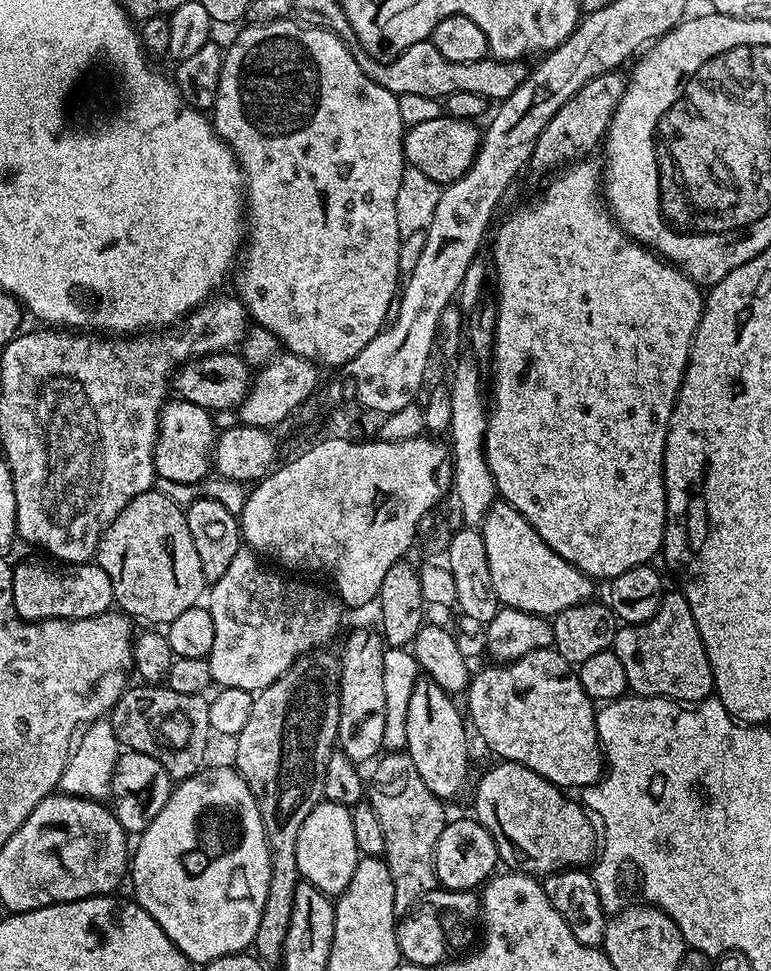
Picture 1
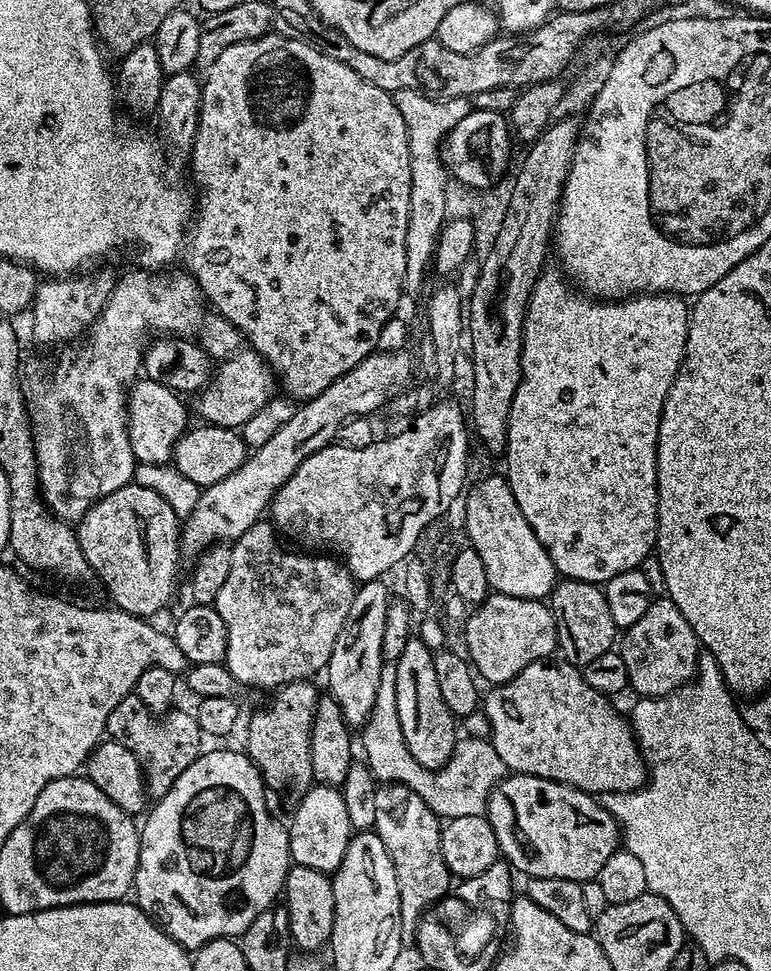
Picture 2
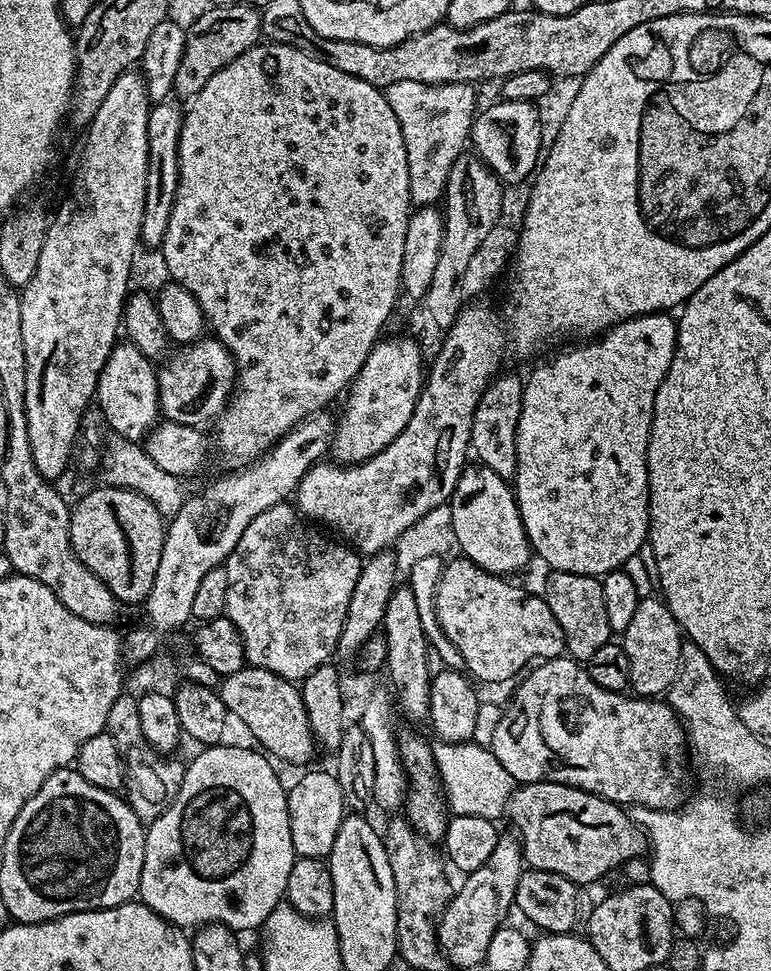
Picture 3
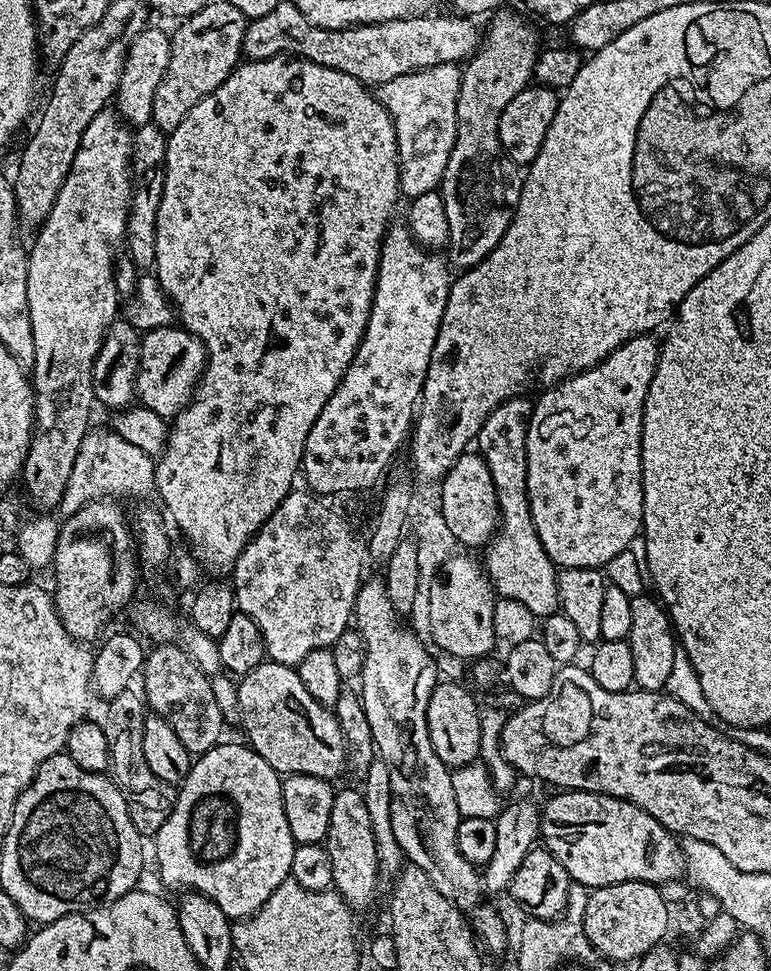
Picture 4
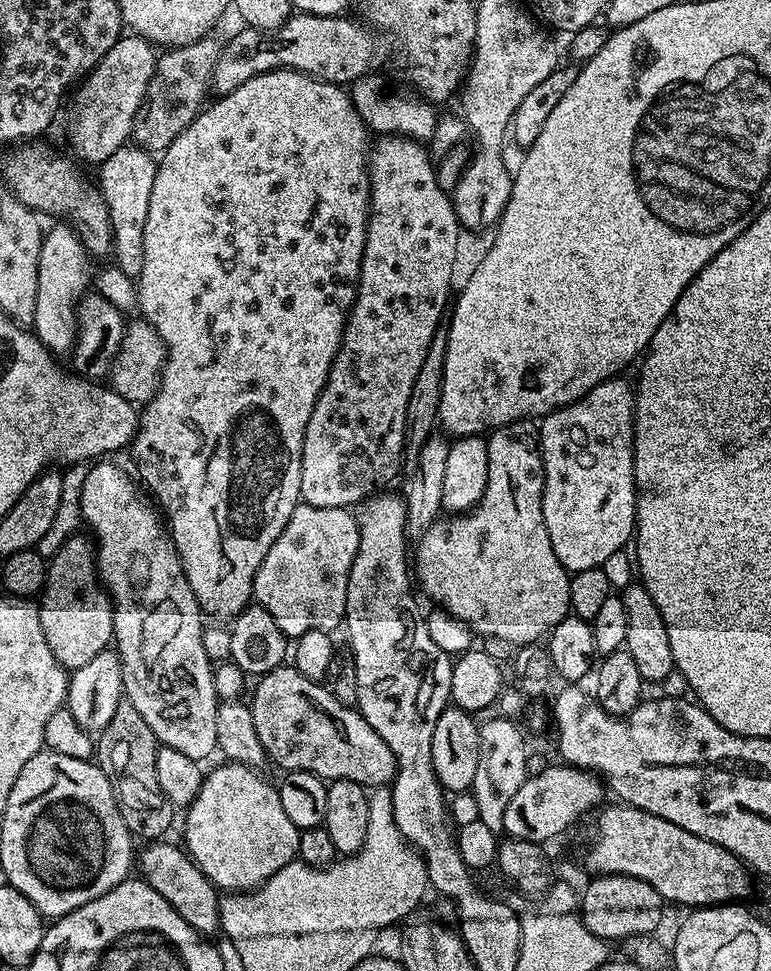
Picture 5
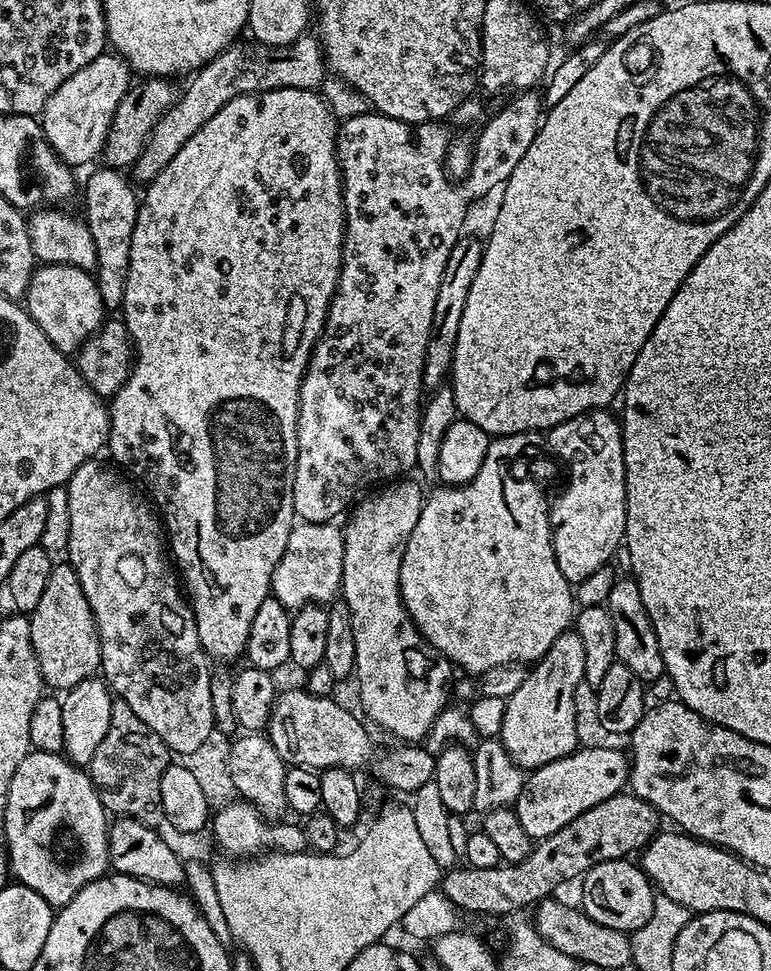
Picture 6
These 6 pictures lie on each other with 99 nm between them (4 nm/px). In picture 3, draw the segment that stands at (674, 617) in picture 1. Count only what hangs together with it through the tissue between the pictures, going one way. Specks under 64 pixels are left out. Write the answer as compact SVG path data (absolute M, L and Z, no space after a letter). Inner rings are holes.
M645 595L641 598L638 610L634 610L634 619L622 634L626 658L630 658L628 682L631 691L640 698L660 698L667 693L680 669L682 642L685 639L680 631L680 624L674 614L670 614L668 605L663 599L653 596Z

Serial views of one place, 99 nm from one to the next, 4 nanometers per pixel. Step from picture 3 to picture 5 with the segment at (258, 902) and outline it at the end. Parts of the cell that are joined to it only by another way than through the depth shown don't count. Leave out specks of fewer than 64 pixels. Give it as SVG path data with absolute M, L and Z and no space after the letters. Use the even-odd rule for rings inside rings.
M220 762L220 765L211 773L205 775L202 786L194 798L194 802L188 805L184 816L184 840L183 847L194 863L202 870L202 874L208 877L211 884L225 893L250 892L265 884L282 866L297 859L298 838L301 829L286 818L286 810L280 805L279 791L268 780L260 777L261 773L254 768L248 768L244 764Z

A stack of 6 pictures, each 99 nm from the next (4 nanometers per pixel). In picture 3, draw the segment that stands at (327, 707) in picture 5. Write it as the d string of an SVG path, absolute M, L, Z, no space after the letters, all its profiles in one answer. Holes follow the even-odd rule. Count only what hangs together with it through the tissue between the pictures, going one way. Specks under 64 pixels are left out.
M246 666L221 679L218 695L228 713L235 719L237 716L248 727L249 734L257 740L255 743L269 757L285 760L288 764L304 764L318 752L306 718L306 706L300 697L299 687L293 681L265 668Z

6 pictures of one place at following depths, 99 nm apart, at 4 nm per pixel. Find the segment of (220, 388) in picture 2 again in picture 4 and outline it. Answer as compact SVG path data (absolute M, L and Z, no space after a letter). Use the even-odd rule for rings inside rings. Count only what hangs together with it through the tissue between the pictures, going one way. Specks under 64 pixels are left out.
M182 326L145 331L140 338L140 361L135 399L154 414L175 418L194 398L196 385L206 367L204 343Z

